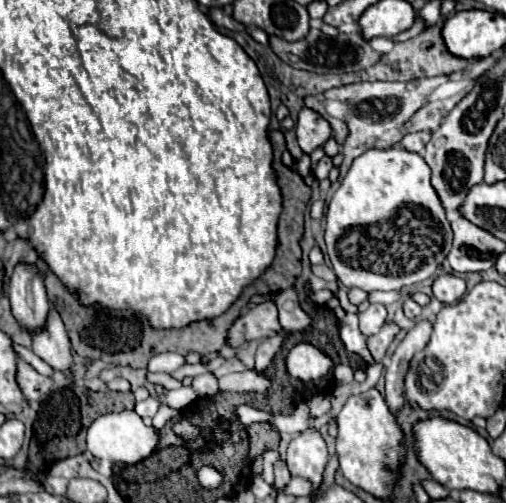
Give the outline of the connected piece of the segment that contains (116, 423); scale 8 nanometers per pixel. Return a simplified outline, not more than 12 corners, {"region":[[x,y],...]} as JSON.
{"region":[[132,410],[98,416],[88,428],[94,458],[136,464],[158,432]]}

